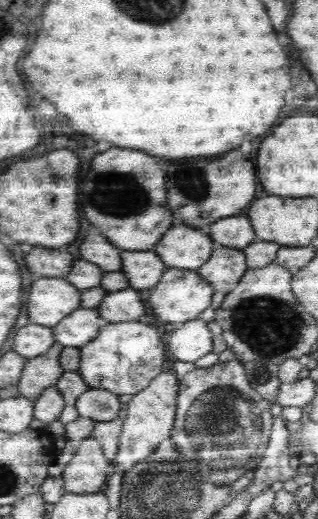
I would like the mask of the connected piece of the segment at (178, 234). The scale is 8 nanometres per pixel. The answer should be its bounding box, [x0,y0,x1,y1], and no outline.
[156,222,214,271]

